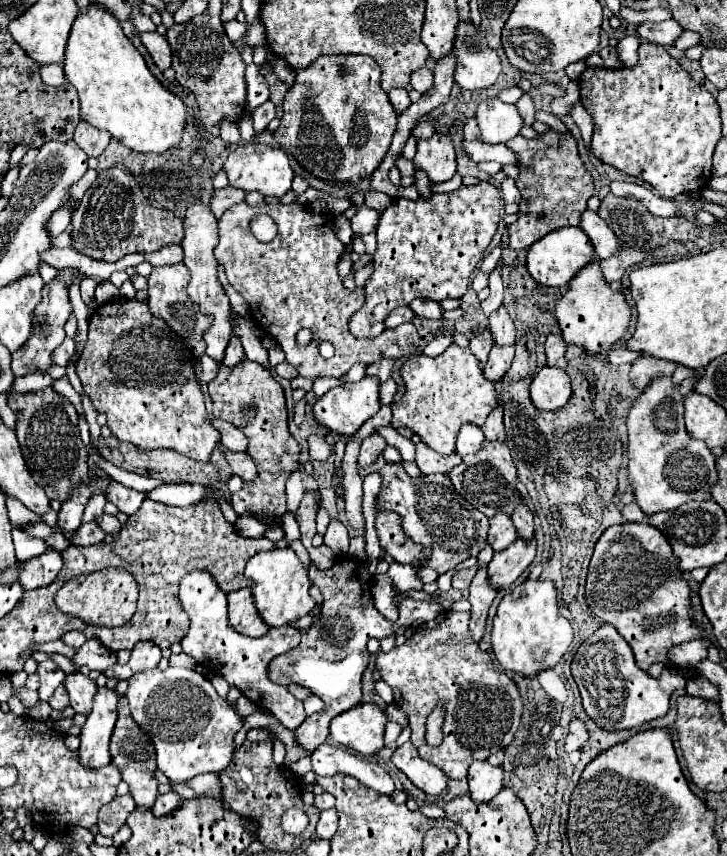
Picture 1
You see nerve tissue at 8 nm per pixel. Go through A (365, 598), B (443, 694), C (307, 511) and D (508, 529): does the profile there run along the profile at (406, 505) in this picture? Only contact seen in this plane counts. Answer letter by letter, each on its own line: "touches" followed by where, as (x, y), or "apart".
A: apart
B: apart
C: apart
D: touches (488, 529)

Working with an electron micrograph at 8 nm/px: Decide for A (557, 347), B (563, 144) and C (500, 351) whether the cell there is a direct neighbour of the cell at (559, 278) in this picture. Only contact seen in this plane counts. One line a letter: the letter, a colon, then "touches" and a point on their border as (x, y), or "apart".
A: apart
B: touches (550, 232)
C: apart

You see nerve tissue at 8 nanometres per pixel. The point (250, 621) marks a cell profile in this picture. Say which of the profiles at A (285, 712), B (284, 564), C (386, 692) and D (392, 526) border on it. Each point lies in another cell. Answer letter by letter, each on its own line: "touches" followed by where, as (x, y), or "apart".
A: touches (237, 630)
B: touches (257, 610)
C: apart
D: apart

